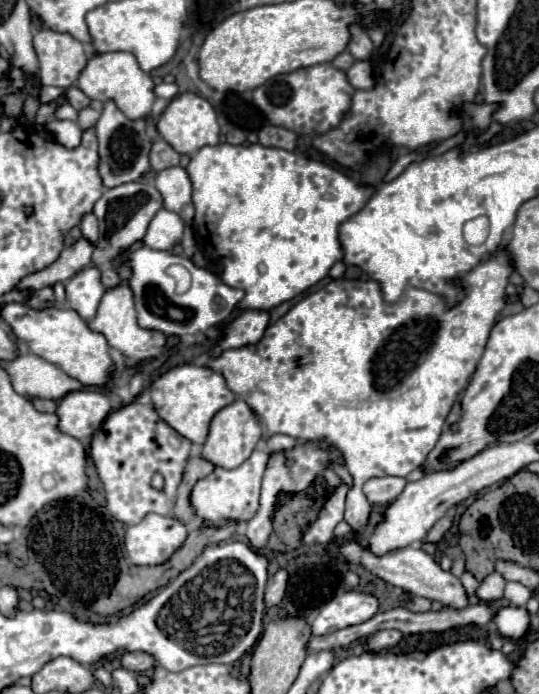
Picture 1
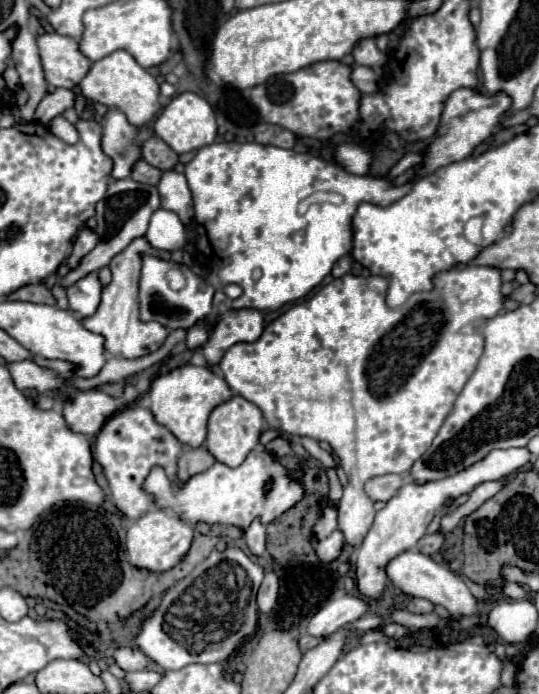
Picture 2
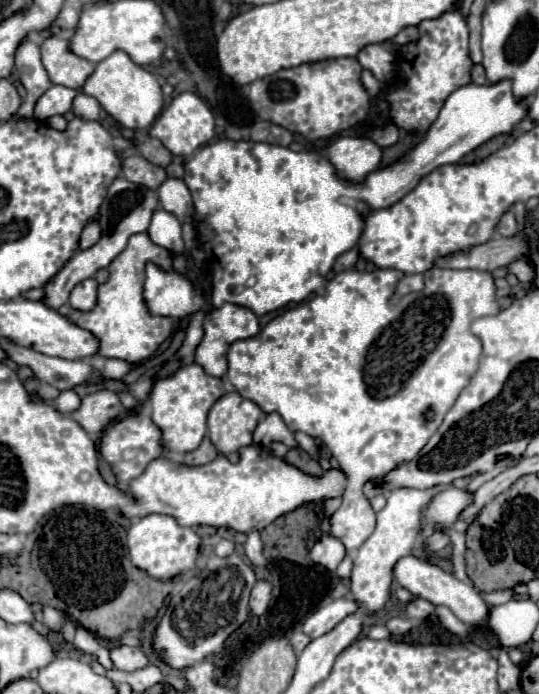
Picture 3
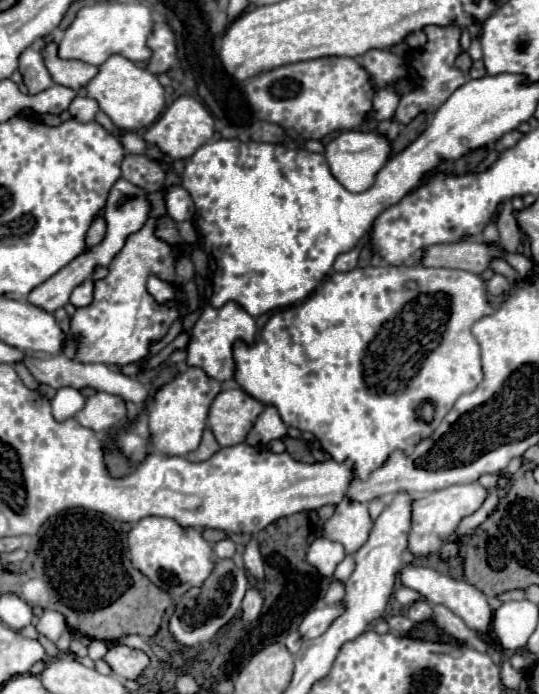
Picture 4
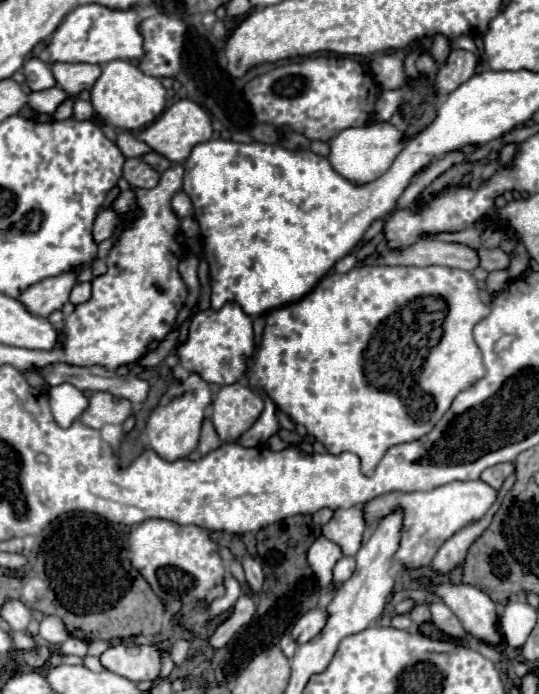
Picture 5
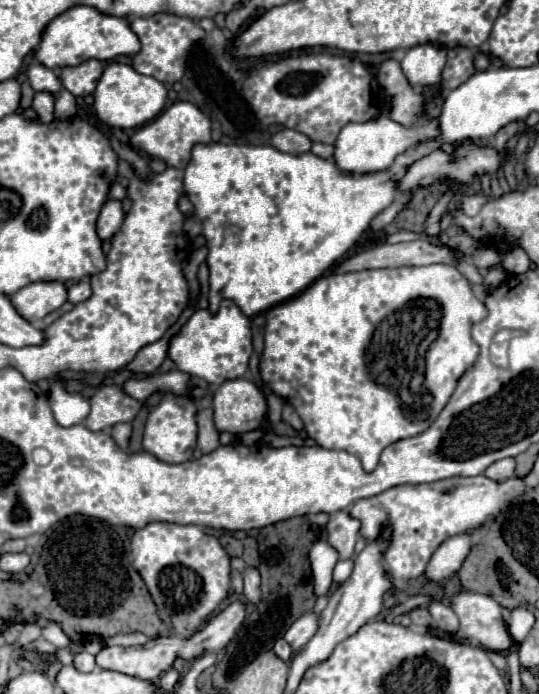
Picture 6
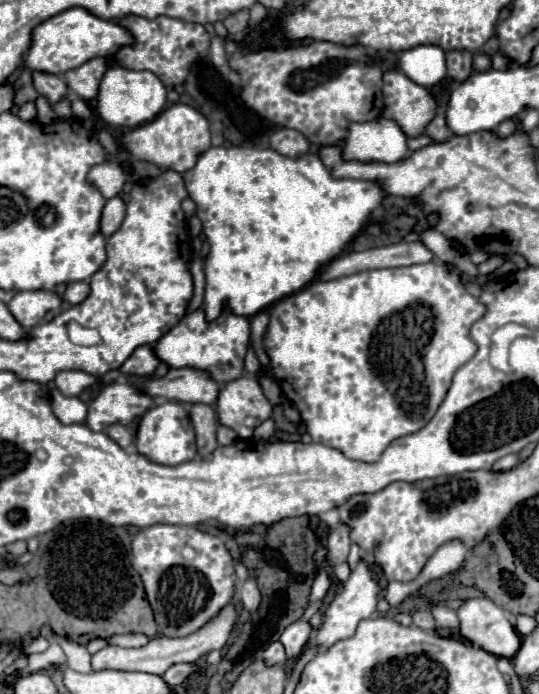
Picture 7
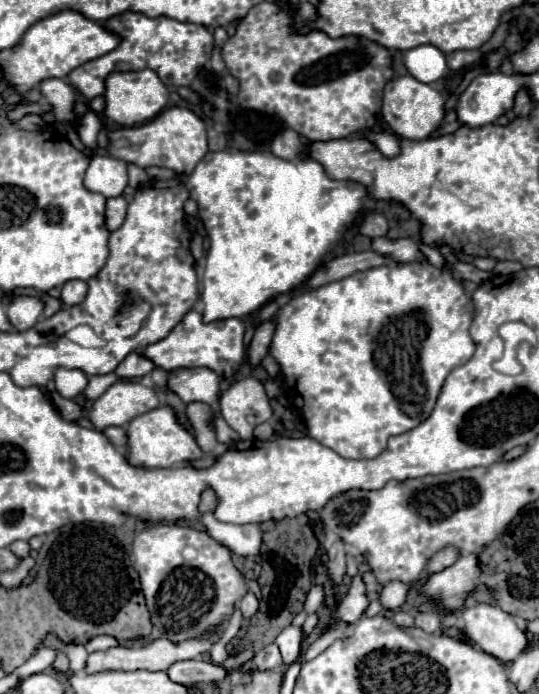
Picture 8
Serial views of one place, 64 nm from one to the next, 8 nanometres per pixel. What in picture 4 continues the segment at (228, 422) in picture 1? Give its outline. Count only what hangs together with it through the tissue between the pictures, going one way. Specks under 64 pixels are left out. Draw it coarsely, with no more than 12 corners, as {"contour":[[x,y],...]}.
{"contour":[[222,390],[208,426],[220,446],[244,442],[264,404]]}

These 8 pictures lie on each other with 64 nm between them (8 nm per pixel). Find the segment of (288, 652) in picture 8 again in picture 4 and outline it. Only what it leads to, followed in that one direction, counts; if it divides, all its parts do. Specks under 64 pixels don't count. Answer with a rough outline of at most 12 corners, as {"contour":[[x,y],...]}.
{"contour":[[342,604],[308,612],[298,626],[302,640],[318,638],[344,610]]}

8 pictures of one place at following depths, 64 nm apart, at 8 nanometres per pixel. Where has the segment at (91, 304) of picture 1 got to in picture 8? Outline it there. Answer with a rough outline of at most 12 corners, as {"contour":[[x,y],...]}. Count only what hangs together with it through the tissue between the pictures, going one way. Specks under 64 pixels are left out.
{"contour":[[70,280],[62,286],[60,298],[76,306],[86,298],[84,280]]}

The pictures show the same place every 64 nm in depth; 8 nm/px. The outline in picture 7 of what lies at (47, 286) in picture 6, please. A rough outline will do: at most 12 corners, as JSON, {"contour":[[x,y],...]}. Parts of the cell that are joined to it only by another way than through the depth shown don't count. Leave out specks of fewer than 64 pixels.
{"contour":[[50,290],[18,292],[8,310],[22,328],[62,304]]}

